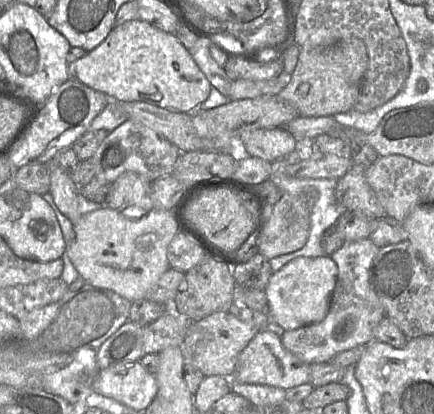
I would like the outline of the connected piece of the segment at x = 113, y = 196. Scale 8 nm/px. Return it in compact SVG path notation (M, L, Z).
M126 172L112 183L103 206L119 211L129 220L138 220L153 209L148 182L138 174Z

